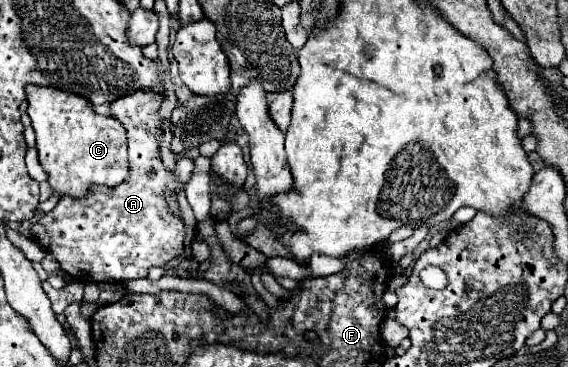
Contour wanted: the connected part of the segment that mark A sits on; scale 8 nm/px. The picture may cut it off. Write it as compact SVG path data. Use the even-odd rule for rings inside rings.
M137 91L131 95L125 95L109 105L111 115L121 121L121 125L127 131L129 141L129 177L115 187L95 187L91 189L91 195L85 199L73 199L73 197L61 197L53 211L49 211L43 219L35 221L31 225L31 237L47 251L51 253L61 269L71 275L75 281L81 283L119 283L129 279L147 277L149 267L161 267L165 261L175 259L183 253L185 247L185 221L169 211L169 203L165 199L165 191L171 191L177 195L179 187L185 187L195 171L195 161L191 157L179 157L173 171L167 171L161 161L161 141L165 137L163 131L163 119L159 117L161 103L165 101L163 93L157 91Z

